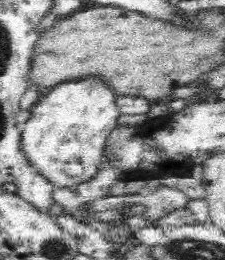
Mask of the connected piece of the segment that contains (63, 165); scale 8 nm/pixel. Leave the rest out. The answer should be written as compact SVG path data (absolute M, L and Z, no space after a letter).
M96 77L63 82L46 93L47 95L31 106L31 116L21 126L20 152L24 153L24 160L28 161L28 165L54 188L77 186L81 182L89 181L98 172L108 137L119 126L117 122L121 114L114 106L112 91L108 90L104 82L96 80Z

